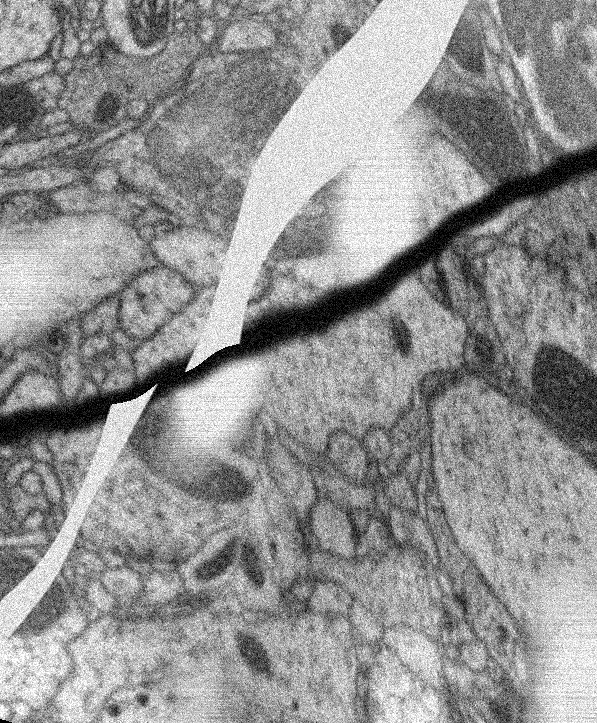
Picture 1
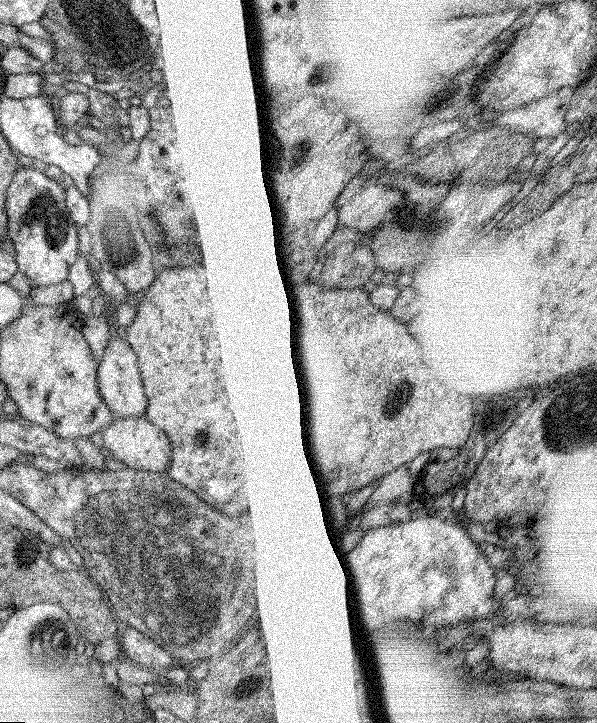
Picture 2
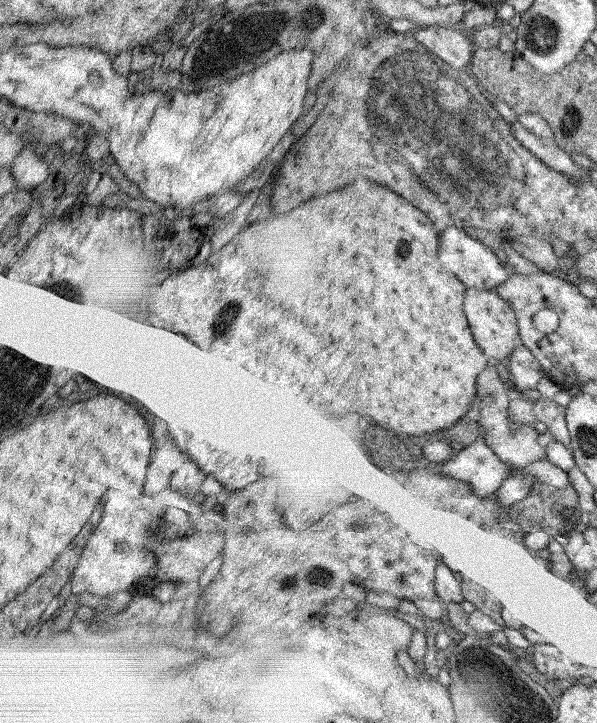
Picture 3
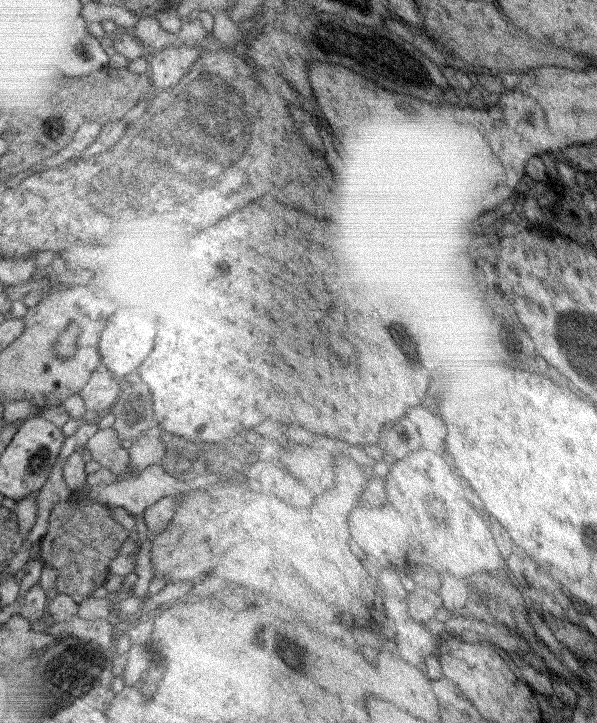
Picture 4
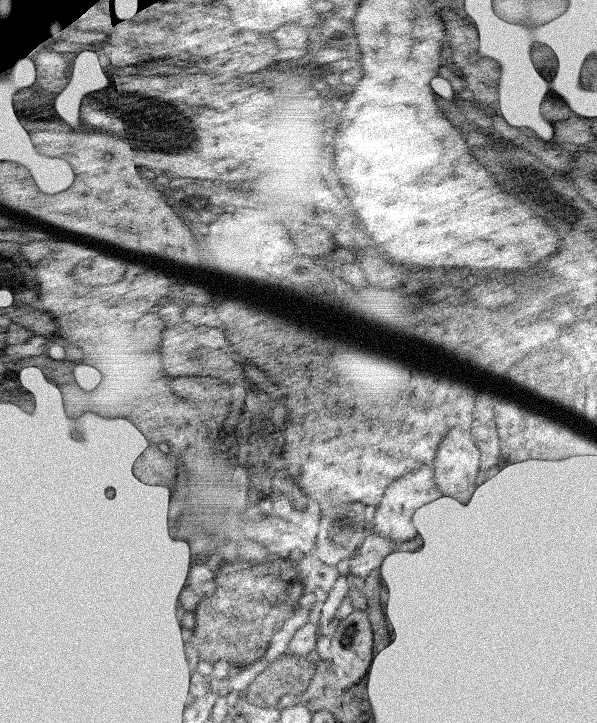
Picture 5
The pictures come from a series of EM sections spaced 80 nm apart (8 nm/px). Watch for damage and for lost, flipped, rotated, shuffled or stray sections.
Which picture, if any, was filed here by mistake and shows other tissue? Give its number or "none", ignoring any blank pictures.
none

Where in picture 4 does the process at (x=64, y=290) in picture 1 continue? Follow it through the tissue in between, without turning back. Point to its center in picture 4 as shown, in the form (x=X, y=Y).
(x=26, y=370)

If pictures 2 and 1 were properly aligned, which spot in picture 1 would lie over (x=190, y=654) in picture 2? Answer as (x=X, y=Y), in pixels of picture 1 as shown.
(x=281, y=49)

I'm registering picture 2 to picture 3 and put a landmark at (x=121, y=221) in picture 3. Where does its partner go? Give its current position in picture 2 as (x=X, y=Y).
(x=502, y=505)

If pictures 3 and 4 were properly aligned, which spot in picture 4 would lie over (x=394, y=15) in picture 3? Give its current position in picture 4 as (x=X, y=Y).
(x=232, y=34)

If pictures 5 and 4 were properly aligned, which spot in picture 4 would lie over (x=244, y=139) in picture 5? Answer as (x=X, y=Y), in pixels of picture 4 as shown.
(x=550, y=284)

